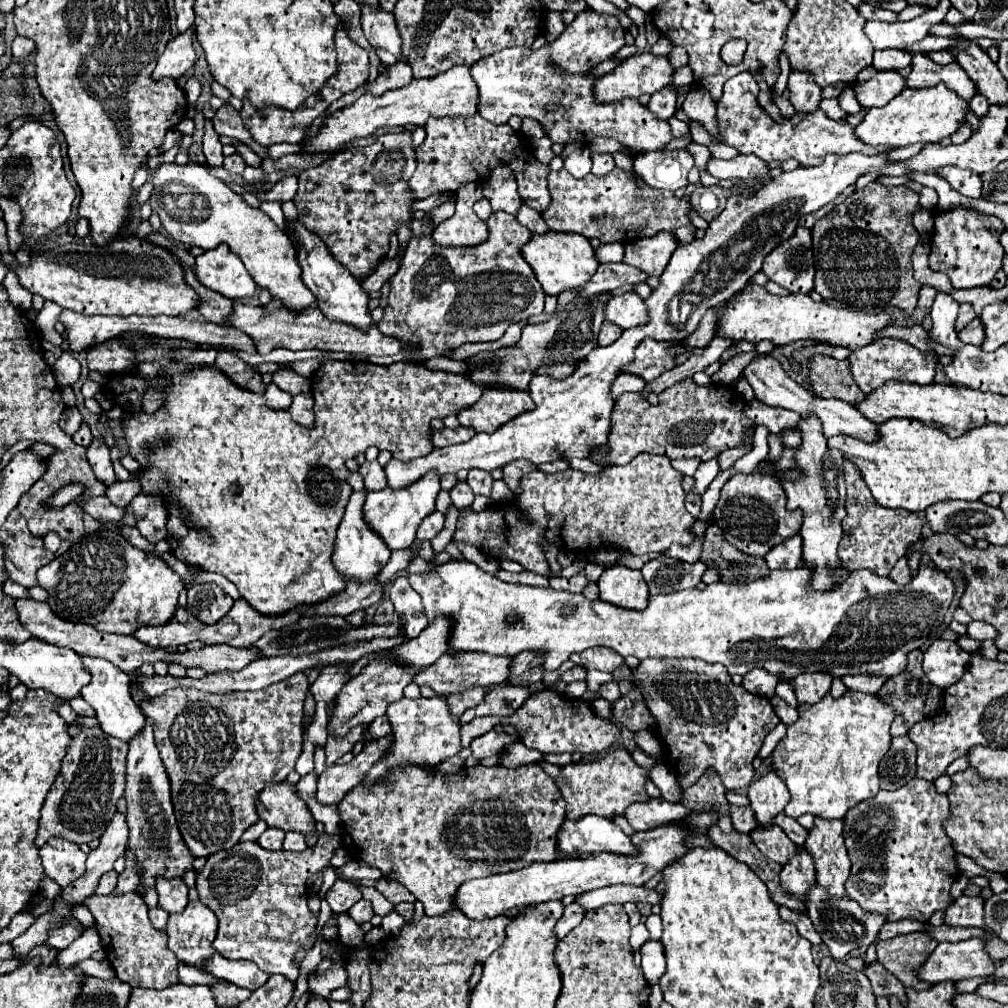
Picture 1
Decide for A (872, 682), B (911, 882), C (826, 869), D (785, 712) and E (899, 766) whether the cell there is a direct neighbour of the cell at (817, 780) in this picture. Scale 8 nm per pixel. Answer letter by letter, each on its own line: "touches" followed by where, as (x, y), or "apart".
A: touches (862, 691)
B: touches (860, 802)
C: touches (829, 819)
D: touches (797, 719)
E: touches (879, 763)

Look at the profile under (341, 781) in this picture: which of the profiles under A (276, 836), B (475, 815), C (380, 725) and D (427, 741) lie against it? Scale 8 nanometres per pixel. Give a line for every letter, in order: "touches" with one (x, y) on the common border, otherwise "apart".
A: apart
B: touches (347, 793)
C: touches (378, 739)
D: touches (378, 760)

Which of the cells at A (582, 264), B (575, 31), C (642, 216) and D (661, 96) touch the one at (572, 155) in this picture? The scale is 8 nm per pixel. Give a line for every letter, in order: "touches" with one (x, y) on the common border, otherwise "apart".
A: apart
B: touches (577, 141)
C: touches (574, 176)
D: apart

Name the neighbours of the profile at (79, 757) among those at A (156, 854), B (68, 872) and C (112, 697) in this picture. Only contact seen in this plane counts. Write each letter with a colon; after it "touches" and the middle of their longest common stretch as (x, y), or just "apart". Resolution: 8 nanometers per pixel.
A: touches (125, 769)
B: touches (60, 837)
C: touches (112, 736)

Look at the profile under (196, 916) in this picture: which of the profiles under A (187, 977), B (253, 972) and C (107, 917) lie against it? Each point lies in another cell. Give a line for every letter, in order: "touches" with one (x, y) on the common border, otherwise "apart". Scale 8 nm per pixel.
A: touches (191, 965)
B: touches (206, 960)
C: touches (170, 949)

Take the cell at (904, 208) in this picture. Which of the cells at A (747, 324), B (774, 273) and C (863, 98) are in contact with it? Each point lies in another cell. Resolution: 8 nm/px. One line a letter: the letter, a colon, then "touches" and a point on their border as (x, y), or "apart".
A: touches (851, 308)
B: touches (813, 259)
C: apart

